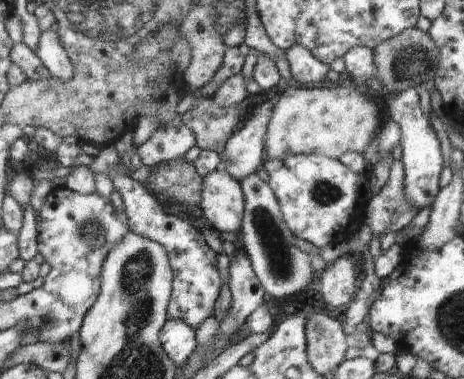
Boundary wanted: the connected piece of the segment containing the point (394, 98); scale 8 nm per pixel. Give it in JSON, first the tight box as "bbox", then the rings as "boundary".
{"bbox":[385,87,444,212],"boundary":[[[410,87],[395,93],[385,94],[386,104],[388,104],[388,118],[392,119],[401,130],[400,146],[402,149],[402,158],[404,167],[404,180],[403,180],[403,192],[405,193],[405,198],[410,205],[418,208],[418,212],[423,208],[428,208],[434,202],[435,196],[441,189],[438,185],[438,180],[440,178],[440,172],[444,168],[444,158],[442,158],[442,152],[440,151],[440,141],[438,140],[432,125],[424,116],[419,105],[419,96],[416,91],[416,87]]]}

